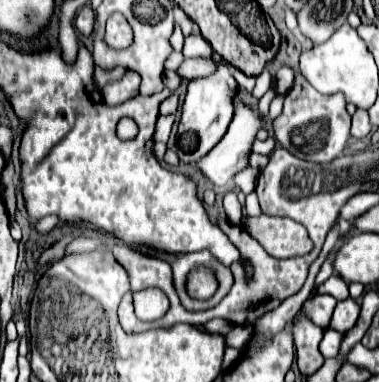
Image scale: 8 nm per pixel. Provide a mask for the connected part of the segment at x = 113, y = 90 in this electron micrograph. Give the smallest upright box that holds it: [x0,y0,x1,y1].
[102,72,140,104]

